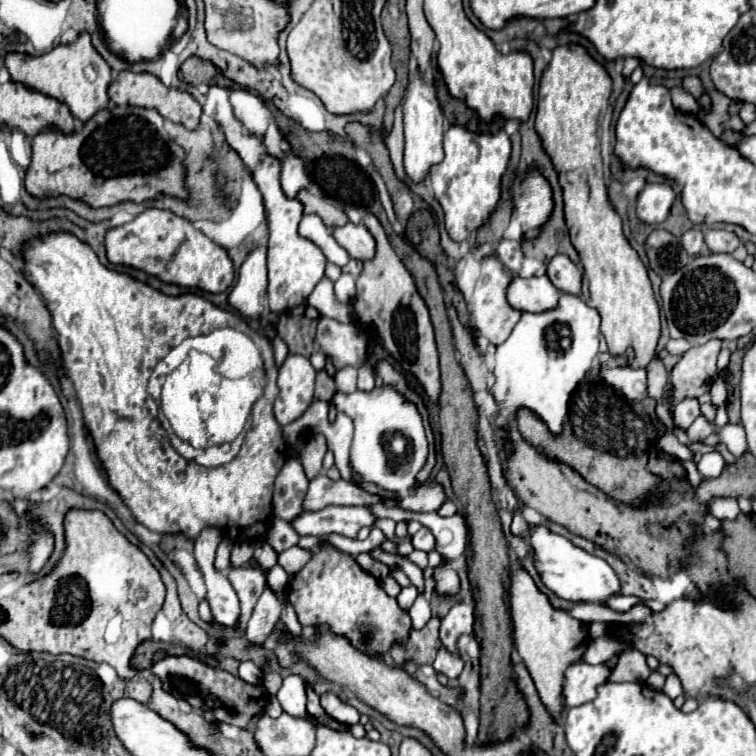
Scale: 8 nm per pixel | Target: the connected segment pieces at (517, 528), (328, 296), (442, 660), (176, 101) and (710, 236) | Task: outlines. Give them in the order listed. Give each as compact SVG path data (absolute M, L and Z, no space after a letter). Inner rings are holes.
M517 502L517 506L513 508L513 522L511 522L511 530L515 536L523 536L527 538L531 550L533 550L533 564L541 576L541 582L561 600L567 602L575 602L575 604L601 604L607 606L609 598L617 596L621 590L621 582L617 578L617 574L613 572L613 568L585 552L583 548L575 546L569 538L555 534L547 524L531 524L525 520L523 516L523 506L521 502Z
M323 278L313 294L309 296L309 304L321 314L321 316L329 316L329 318L335 318L339 322L355 322L355 312L353 312L353 306L351 304L341 304L337 302L335 294L333 294L333 282Z
M439 648L437 652L437 658L433 662L433 668L441 674L445 674L447 678L459 678L459 674L463 672L465 668L465 660L463 656L459 654L453 654L453 652L447 652L445 648Z
M121 72L117 74L117 80L111 82L109 86L109 96L117 106L137 106L137 108L153 108L157 110L163 118L181 124L185 128L195 130L199 126L203 108L201 104L187 92L179 92L177 88L167 88L161 84L159 78L153 74L133 74L133 72Z
M707 230L705 244L711 252L727 252L731 254L739 246L739 238L727 230Z

